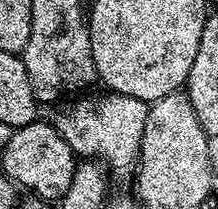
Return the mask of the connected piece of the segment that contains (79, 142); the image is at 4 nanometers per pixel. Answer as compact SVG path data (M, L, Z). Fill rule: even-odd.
M110 91L103 95L78 96L75 102L63 108L53 119L60 135L69 143L74 152L81 157L96 157L109 161L110 170L123 173L136 166L140 158L144 127L148 117L148 102L135 96L125 96Z

